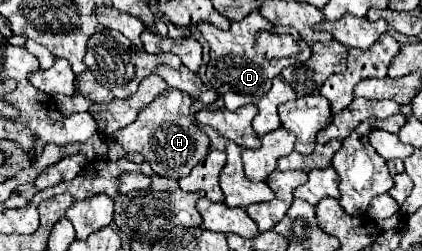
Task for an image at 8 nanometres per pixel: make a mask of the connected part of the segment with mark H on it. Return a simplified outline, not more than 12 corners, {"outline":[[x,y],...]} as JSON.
{"outline":[[169,88],[107,138],[109,160],[139,152],[153,172],[187,176],[209,138],[191,96]]}

